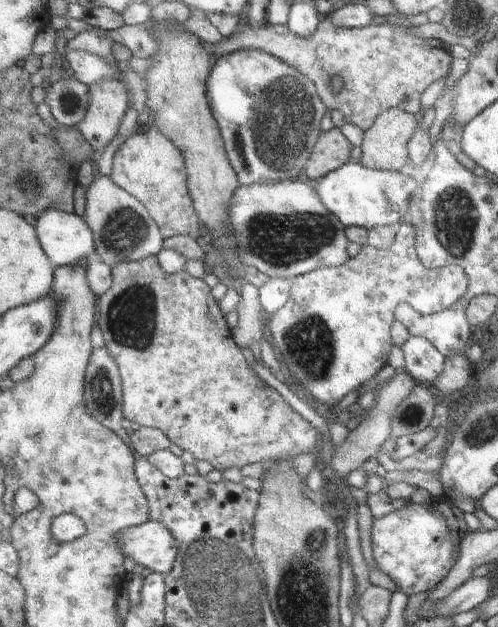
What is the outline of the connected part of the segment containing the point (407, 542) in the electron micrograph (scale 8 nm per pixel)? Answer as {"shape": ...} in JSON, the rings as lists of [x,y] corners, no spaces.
{"shape":[[[434,499],[432,507],[437,514],[425,506],[409,502],[405,508],[372,522],[372,553],[378,570],[389,576],[407,596],[436,587],[458,559],[450,530],[438,512],[436,502]]]}

